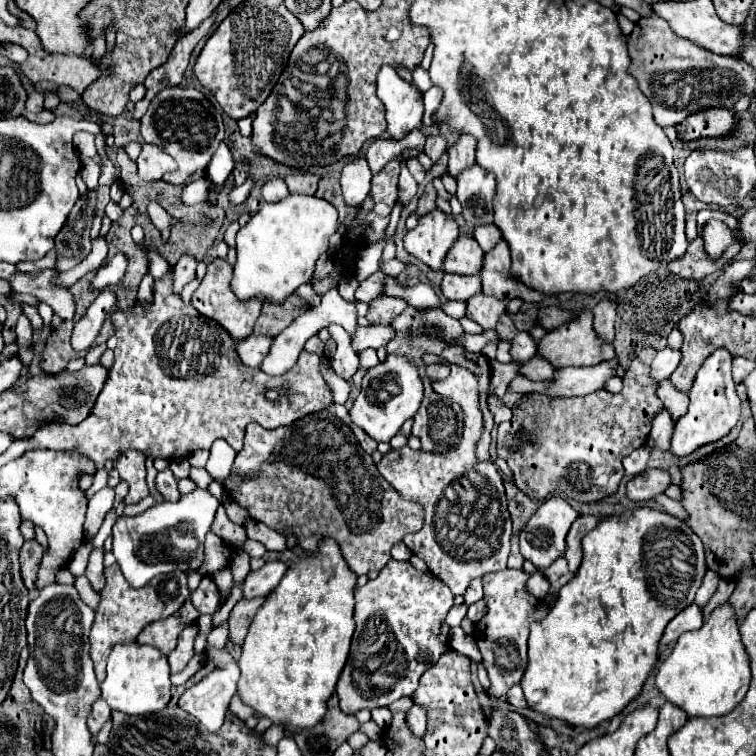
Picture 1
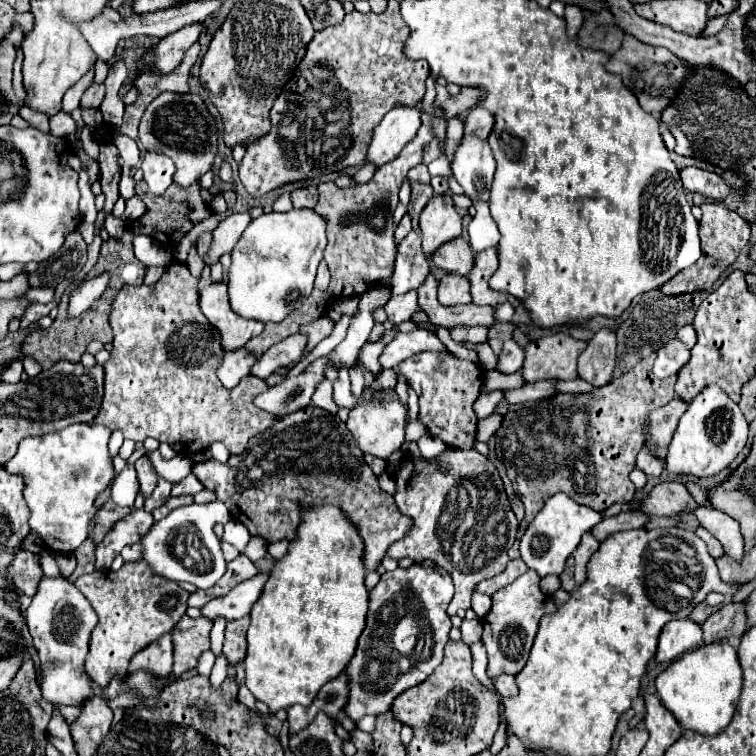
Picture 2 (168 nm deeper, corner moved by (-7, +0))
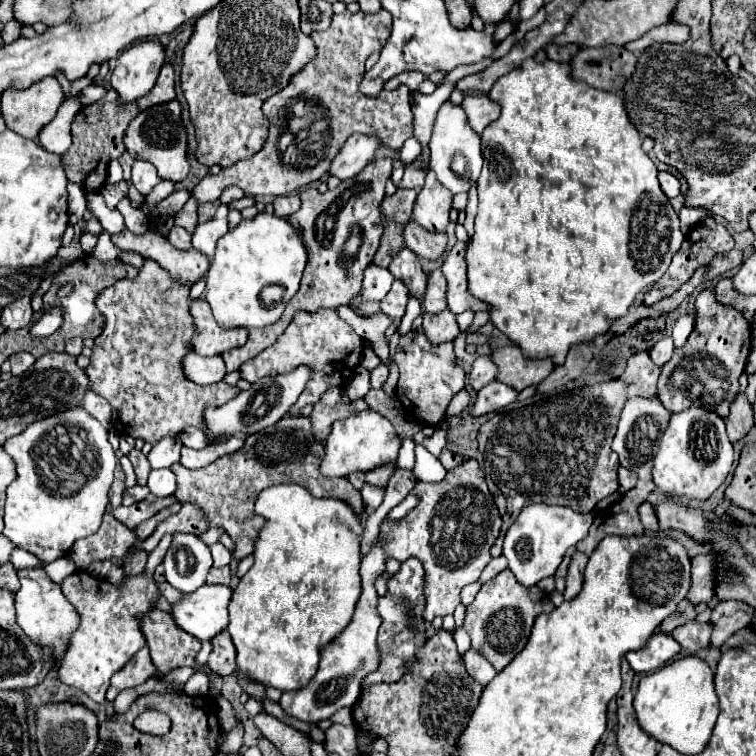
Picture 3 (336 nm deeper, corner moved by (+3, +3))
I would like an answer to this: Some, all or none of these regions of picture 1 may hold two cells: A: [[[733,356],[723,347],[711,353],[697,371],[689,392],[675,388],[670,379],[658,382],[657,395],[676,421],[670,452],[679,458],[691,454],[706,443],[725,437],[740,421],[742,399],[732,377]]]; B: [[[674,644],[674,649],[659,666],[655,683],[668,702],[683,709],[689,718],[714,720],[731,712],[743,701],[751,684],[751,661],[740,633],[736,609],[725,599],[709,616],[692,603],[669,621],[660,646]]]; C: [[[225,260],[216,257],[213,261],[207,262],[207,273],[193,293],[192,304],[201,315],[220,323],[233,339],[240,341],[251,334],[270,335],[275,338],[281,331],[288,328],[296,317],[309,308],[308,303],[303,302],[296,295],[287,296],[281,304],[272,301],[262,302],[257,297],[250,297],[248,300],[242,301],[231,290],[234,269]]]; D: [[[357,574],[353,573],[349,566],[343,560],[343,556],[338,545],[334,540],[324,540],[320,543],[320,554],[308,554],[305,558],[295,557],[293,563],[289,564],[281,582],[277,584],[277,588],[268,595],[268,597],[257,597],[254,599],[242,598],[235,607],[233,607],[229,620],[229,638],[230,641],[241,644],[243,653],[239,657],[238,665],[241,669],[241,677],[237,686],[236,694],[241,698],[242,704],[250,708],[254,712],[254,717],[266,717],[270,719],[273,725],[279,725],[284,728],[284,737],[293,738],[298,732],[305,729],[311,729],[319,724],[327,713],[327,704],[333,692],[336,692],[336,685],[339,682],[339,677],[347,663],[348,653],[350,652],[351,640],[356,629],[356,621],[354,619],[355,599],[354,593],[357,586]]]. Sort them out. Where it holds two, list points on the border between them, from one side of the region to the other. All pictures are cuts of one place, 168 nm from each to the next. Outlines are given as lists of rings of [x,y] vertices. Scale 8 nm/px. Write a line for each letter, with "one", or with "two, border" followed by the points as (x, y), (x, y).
A: two, border (688, 392), (689, 402), (687, 410), (675, 420)
B: two, border (705, 617), (699, 628), (685, 631), (675, 644)
C: two, border (263, 302), (254, 322), (253, 333)
D: two, border (267, 597), (260, 609), (252, 617), (242, 644)

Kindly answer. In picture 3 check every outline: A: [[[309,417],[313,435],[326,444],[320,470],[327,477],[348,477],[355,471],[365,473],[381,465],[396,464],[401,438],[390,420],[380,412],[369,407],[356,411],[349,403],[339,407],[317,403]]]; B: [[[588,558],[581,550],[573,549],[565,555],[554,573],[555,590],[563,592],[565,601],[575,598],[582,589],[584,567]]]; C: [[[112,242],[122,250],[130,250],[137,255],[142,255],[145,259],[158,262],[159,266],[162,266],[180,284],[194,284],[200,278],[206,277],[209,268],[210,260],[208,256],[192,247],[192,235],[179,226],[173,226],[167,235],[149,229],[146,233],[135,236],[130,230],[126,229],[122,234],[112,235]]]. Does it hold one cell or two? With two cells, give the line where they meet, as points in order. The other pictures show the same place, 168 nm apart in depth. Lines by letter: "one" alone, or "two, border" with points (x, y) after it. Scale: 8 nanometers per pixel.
A: two, border (357, 412), (337, 420), (331, 426), (325, 440)
B: two, border (571, 552), (566, 568), (563, 591)
C: two, border (167, 235), (167, 239), (172, 245), (180, 249), (192, 248)

